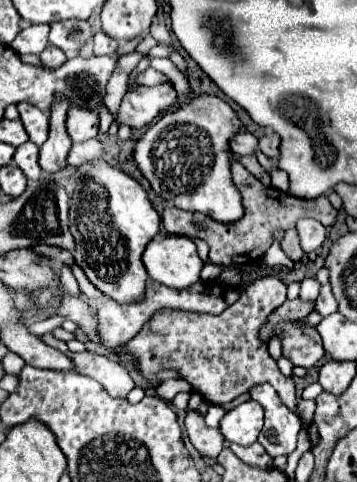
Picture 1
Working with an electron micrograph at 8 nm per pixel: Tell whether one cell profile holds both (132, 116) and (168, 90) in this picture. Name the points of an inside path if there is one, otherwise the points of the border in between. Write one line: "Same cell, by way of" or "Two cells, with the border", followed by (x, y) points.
Same cell, by way of (150, 104)

